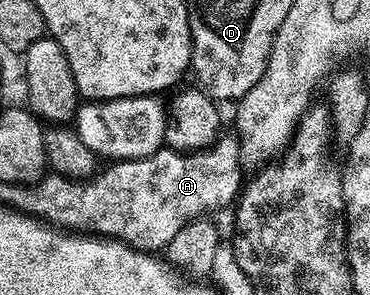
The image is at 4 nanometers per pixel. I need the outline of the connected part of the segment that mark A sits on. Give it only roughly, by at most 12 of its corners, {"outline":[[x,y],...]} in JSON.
{"outline":[[239,140],[46,172],[18,210],[158,251],[243,185]]}

